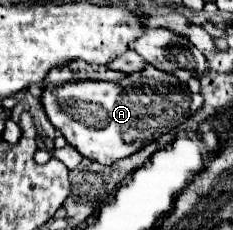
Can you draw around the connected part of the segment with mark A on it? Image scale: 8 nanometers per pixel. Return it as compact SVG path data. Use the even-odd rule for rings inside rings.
M145 67L145 71L129 73L119 83L107 81L77 81L41 91L41 105L47 119L63 133L83 157L111 165L117 159L129 157L147 143L159 139L165 131L181 125L203 103L201 93L191 93L185 83L167 71Z

